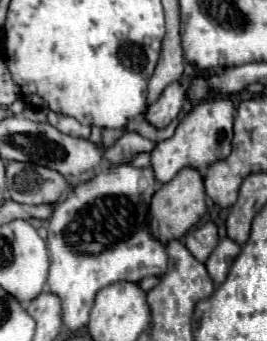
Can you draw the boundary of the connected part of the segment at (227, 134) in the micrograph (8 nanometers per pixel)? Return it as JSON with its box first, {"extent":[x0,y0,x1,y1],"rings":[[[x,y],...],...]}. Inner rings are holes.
{"extent":[151,97,235,183],"rings":[[[209,97],[195,103],[189,111],[185,111],[173,137],[159,141],[151,153],[151,167],[155,171],[157,181],[167,183],[169,179],[173,179],[173,175],[177,175],[177,171],[181,171],[181,167],[205,169],[217,159],[225,159],[231,151],[233,117],[235,107],[233,101],[227,97]]]}

